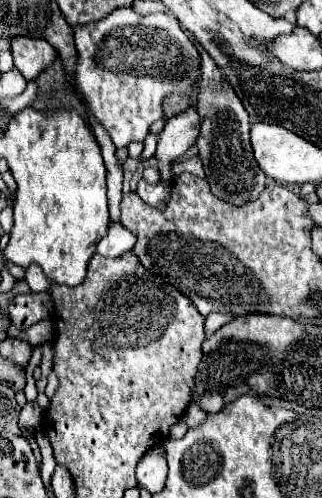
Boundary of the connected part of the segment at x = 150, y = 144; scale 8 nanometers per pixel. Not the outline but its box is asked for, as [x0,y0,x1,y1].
[139,134,157,162]

